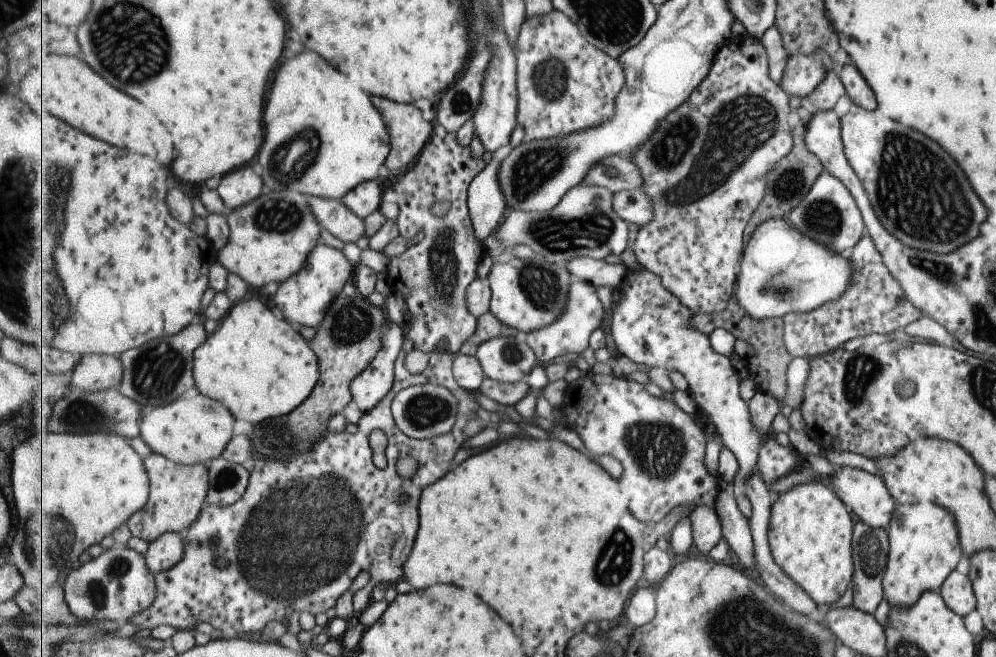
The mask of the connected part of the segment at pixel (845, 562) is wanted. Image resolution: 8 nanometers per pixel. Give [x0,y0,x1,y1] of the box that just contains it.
[769,482,851,604]

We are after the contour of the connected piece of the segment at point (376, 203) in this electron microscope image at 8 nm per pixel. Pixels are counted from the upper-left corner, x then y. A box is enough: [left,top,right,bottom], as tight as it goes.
[342,181,383,218]

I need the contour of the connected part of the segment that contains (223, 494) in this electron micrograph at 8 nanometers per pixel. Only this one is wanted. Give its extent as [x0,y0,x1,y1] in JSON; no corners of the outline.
[207,456,249,507]

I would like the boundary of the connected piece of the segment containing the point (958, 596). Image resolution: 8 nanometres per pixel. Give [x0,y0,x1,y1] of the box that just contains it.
[937,569,976,617]

